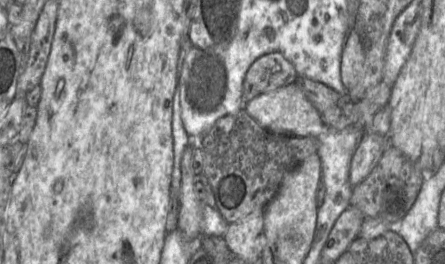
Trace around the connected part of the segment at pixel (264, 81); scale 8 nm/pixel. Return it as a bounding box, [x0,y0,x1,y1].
[244,52,298,106]

